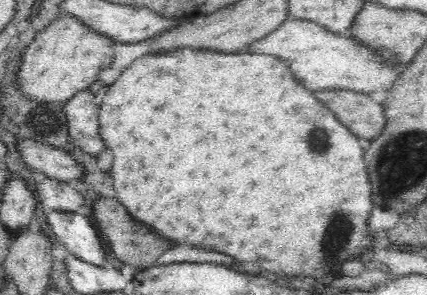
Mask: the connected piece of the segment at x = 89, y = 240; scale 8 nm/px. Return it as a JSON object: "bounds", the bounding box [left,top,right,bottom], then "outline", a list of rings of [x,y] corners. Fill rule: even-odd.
{"bounds":[46,210,105,266],"outline":[[[55,210],[46,212],[46,216],[51,232],[71,254],[89,264],[104,266],[105,250],[89,217],[77,211]]]}

